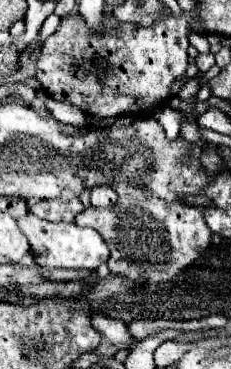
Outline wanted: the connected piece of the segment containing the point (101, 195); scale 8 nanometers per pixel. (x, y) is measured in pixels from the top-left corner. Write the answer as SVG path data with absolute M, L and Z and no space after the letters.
M94 186L92 188L92 196L90 196L92 206L108 208L108 206L116 204L116 200L118 200L118 194L114 188L110 188L110 186Z

